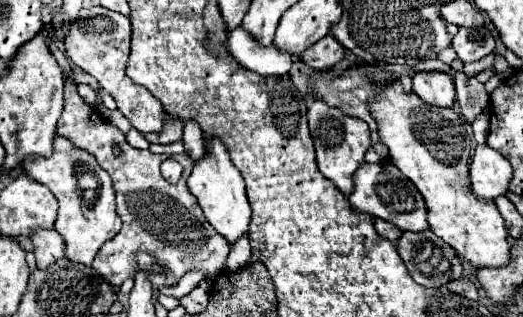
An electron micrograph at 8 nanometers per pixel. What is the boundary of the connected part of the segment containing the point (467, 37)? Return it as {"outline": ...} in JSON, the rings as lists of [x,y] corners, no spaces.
{"outline":[[[460,27],[460,31],[452,39],[454,51],[466,63],[478,61],[484,55],[492,53],[494,45],[496,43],[488,27]]]}

